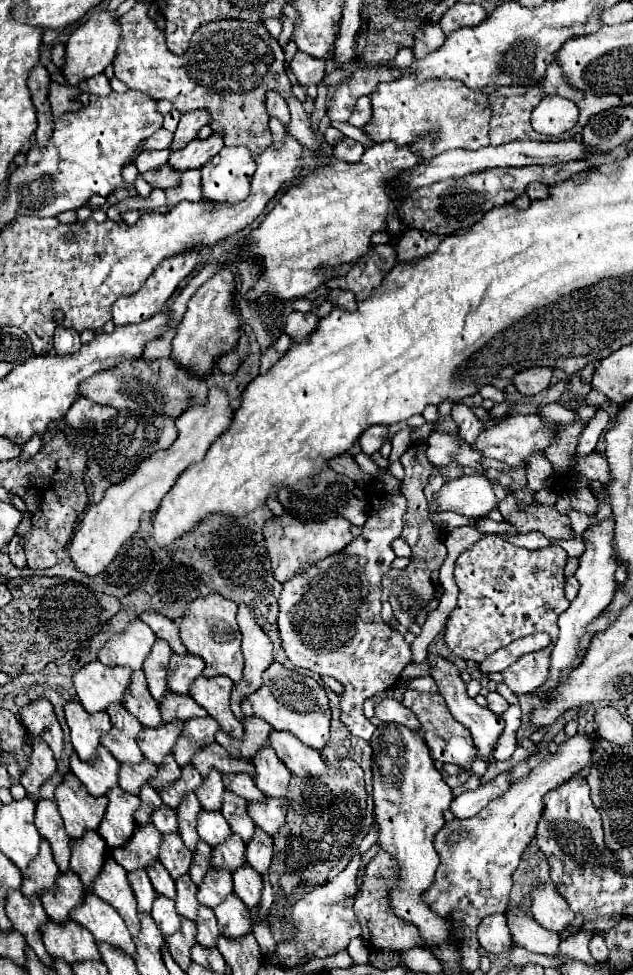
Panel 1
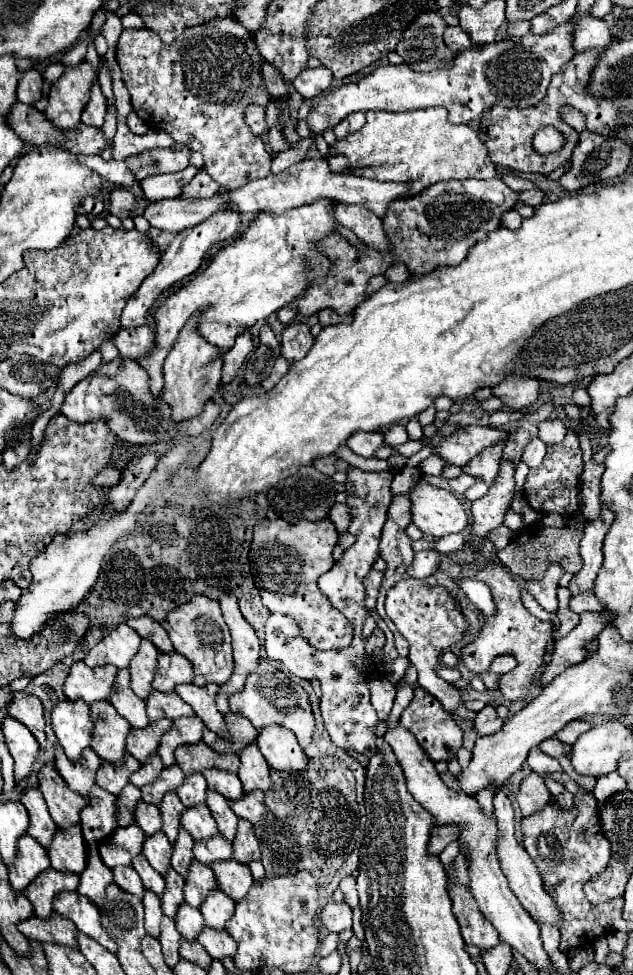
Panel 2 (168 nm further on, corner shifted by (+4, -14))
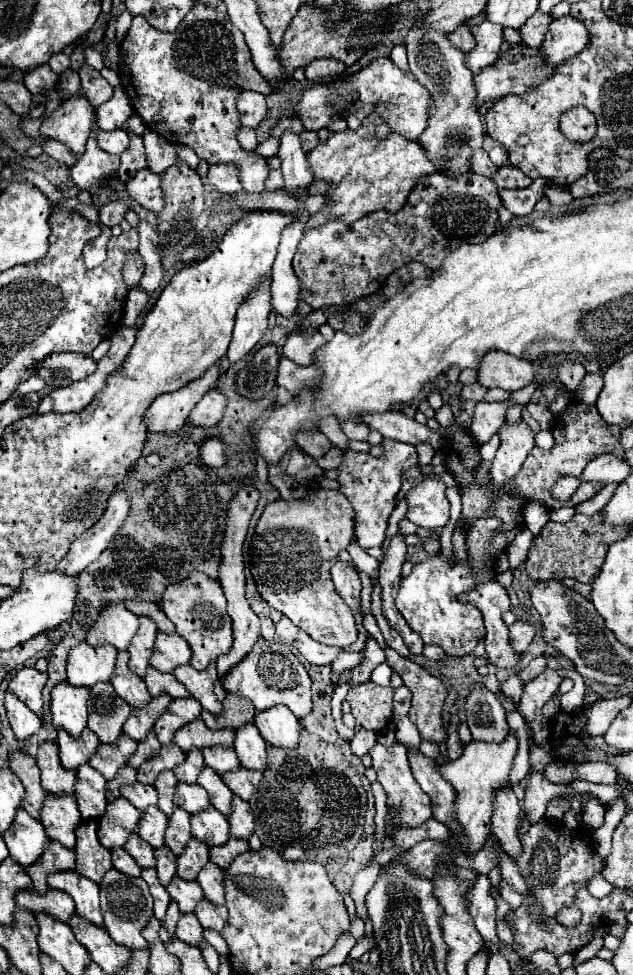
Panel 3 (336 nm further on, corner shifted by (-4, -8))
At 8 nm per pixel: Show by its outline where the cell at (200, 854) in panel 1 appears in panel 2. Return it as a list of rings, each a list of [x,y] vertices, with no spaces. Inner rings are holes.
[[[180,828],[180,836],[174,844],[174,854],[172,854],[172,868],[182,876],[186,878],[188,876],[188,868],[194,860],[194,854],[192,854],[192,848],[194,848],[194,840],[192,836],[188,836],[188,832],[184,828]]]

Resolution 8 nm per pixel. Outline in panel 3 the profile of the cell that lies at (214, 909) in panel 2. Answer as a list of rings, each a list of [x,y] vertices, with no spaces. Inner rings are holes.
[[[208,862],[200,872],[198,872],[198,884],[204,890],[204,896],[214,902],[214,904],[224,904],[224,882],[222,882],[222,870]]]

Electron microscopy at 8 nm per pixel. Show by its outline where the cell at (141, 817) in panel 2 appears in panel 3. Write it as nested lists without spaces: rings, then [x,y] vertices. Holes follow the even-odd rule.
[[[134,782],[130,786],[120,786],[120,794],[122,798],[130,800],[138,810],[146,810],[148,806],[156,806],[156,790],[150,784],[142,784],[142,782]]]

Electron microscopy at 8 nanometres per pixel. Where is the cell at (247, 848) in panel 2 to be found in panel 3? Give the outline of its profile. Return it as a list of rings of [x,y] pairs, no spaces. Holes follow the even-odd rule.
[[[232,798],[232,812],[228,816],[230,834],[234,838],[248,838],[254,832],[254,816],[250,812],[250,806],[242,798]]]

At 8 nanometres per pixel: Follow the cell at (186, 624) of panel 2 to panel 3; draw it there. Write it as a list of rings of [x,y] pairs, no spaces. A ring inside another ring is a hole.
[[[192,572],[188,578],[184,578],[184,582],[180,580],[170,584],[164,590],[160,608],[174,622],[176,632],[190,644],[190,664],[196,670],[204,670],[212,660],[232,648],[232,622],[226,612],[226,598],[218,580],[208,578],[202,572]]]

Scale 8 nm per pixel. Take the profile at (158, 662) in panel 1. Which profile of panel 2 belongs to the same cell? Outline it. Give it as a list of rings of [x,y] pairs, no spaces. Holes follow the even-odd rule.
[[[142,640],[140,644],[140,652],[134,656],[132,664],[130,664],[130,678],[132,678],[132,690],[136,692],[138,698],[148,700],[150,692],[152,692],[152,680],[156,676],[156,664],[158,664],[158,648],[148,642]]]

